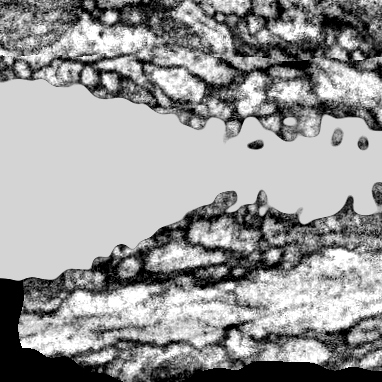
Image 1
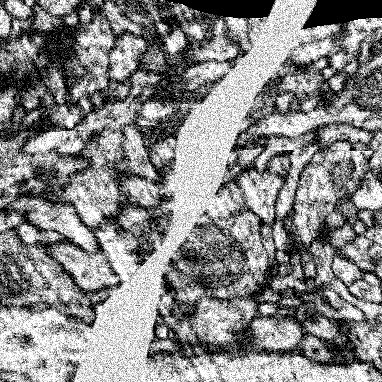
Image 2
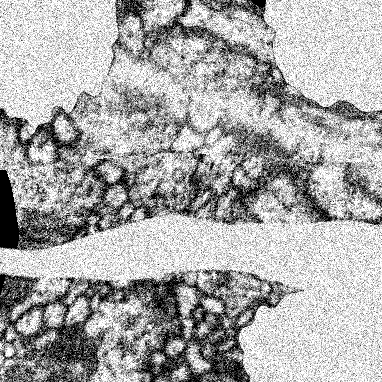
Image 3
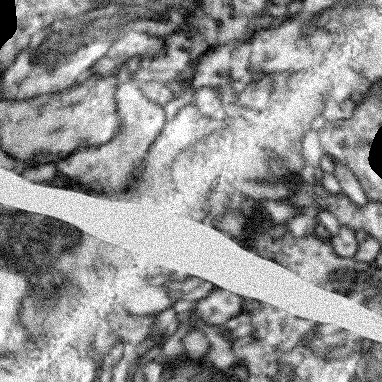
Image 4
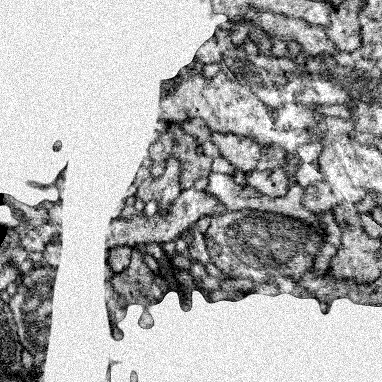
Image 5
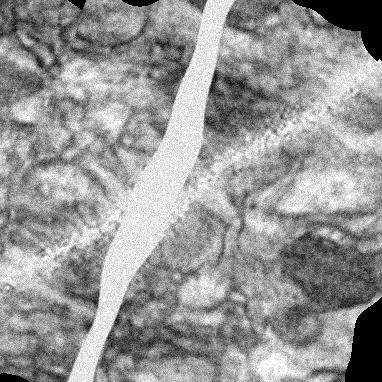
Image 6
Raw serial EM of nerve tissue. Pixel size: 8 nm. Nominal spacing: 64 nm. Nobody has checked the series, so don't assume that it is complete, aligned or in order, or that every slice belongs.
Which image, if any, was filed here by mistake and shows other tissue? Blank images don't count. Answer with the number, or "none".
none

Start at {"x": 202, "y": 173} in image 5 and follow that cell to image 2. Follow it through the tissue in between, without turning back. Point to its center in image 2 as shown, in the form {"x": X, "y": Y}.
{"x": 279, "y": 165}

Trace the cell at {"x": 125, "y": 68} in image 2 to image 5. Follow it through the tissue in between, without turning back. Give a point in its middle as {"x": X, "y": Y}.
{"x": 347, "y": 29}

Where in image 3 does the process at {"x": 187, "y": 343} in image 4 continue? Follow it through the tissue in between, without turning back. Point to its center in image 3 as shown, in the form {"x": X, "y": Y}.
{"x": 180, "y": 374}

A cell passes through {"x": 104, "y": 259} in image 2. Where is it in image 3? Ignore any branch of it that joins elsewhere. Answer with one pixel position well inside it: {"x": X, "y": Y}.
{"x": 329, "y": 184}

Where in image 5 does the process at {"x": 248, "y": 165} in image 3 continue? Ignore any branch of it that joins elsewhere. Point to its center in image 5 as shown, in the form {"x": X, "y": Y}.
{"x": 273, "y": 183}

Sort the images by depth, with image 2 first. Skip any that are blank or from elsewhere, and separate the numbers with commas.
2, 1, 5, 6, 4, 3

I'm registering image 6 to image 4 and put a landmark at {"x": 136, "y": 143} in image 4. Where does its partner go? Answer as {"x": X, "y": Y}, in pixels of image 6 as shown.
{"x": 257, "y": 221}

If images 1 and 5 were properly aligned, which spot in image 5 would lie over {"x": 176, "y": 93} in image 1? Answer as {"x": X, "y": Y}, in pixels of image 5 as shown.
{"x": 234, "y": 156}

